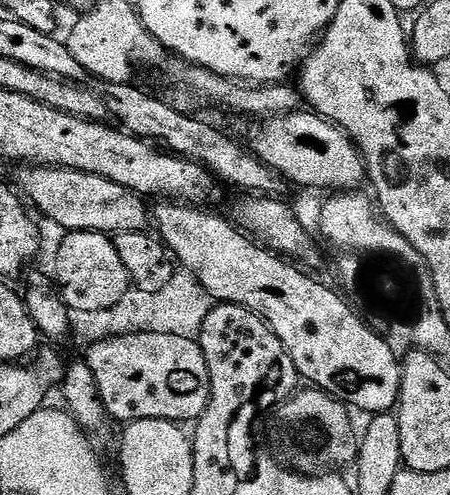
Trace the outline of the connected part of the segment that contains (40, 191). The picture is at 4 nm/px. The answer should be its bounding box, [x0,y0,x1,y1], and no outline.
[17,165,152,235]

